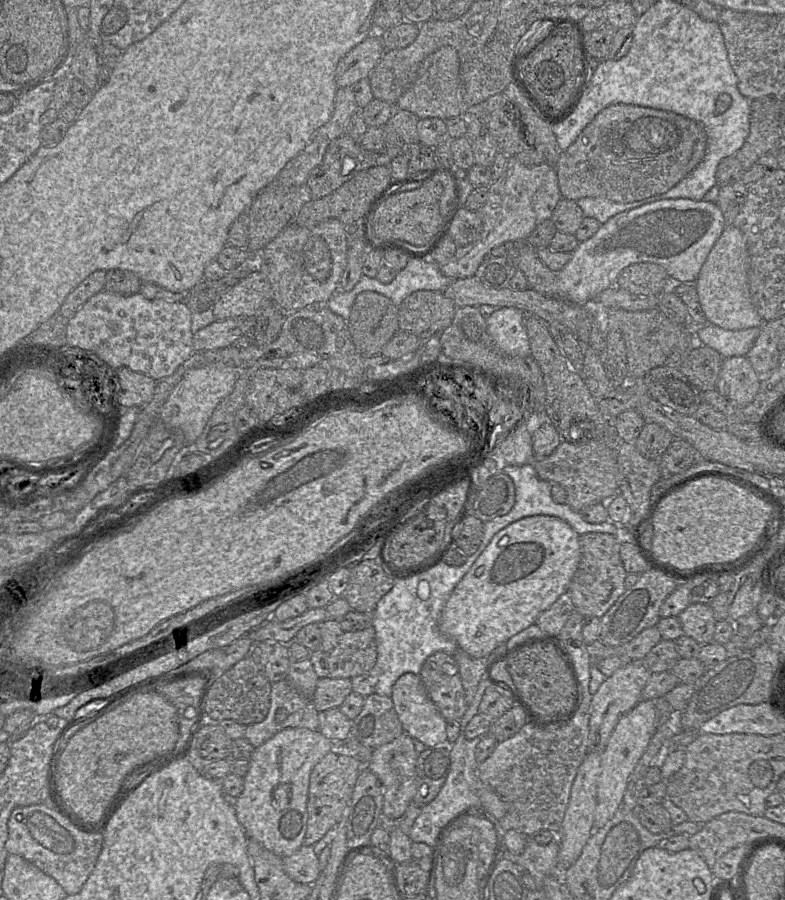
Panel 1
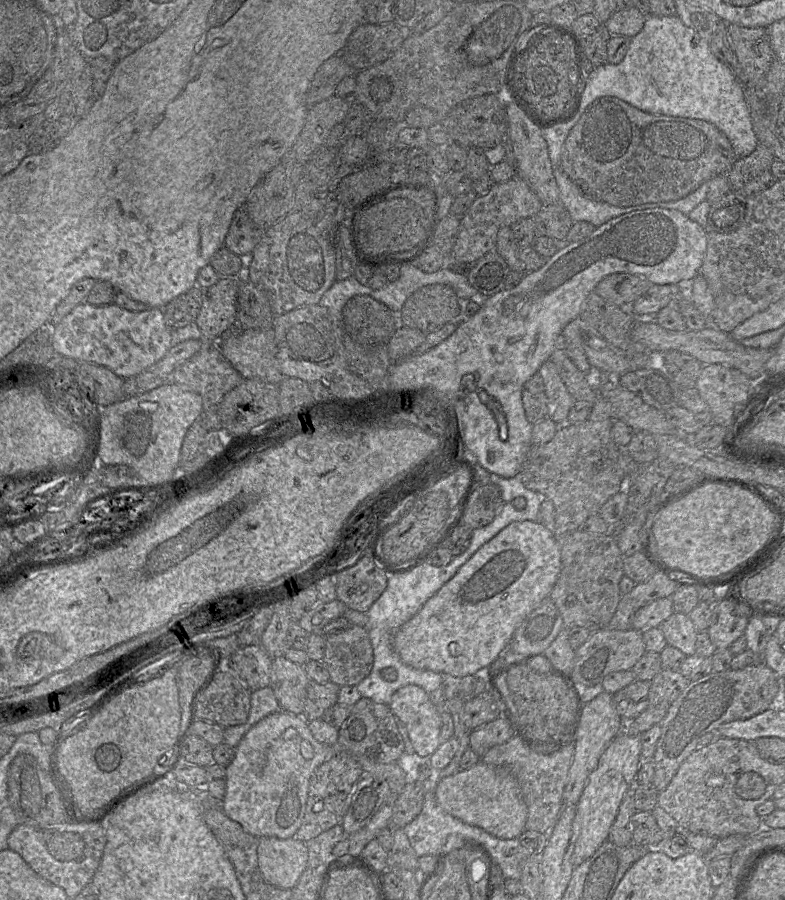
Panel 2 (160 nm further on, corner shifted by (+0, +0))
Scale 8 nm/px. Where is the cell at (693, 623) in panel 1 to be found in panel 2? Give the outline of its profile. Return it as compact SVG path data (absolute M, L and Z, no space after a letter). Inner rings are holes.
M674 612L658 626L664 634L667 645L681 650L686 656L695 654L698 631L689 615Z

